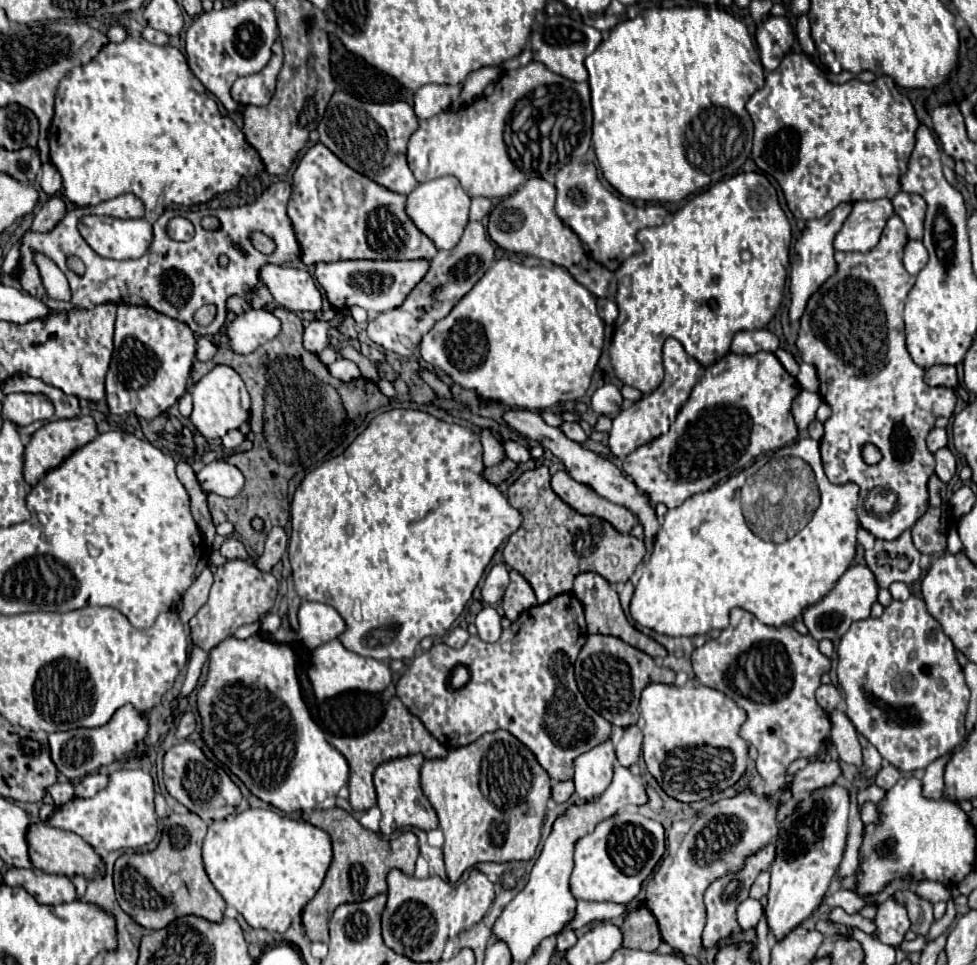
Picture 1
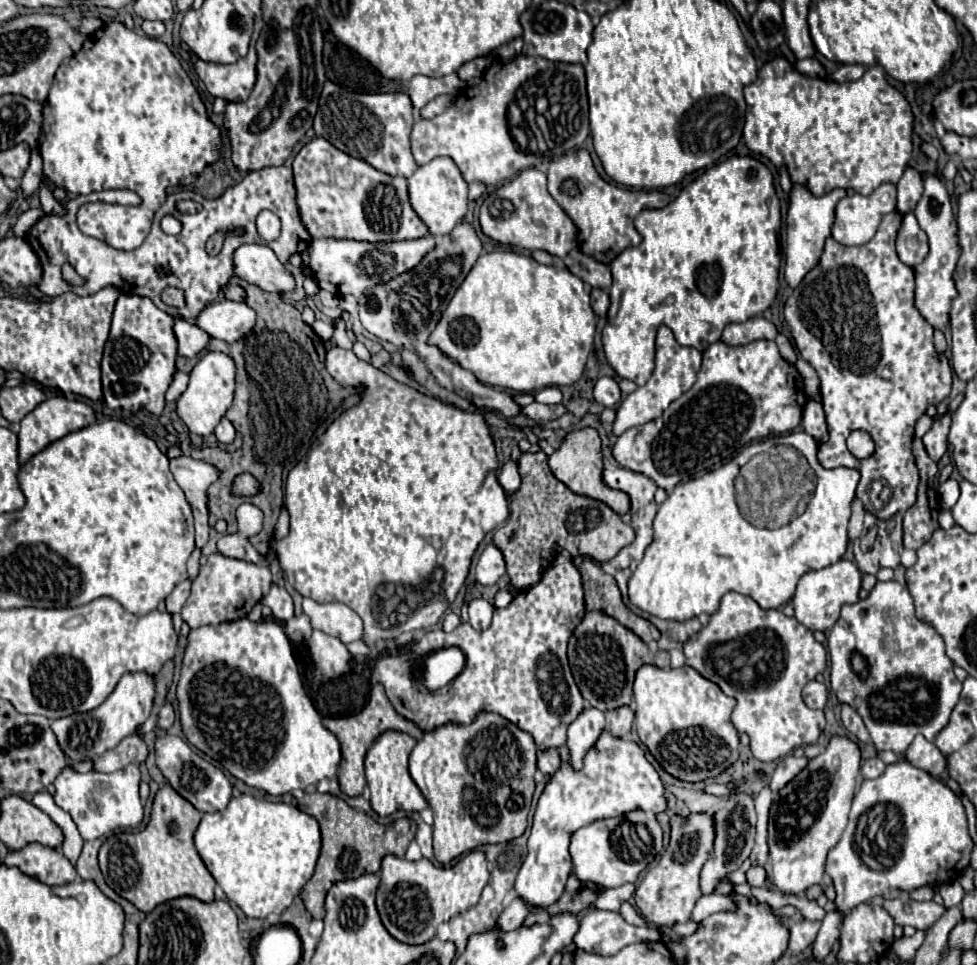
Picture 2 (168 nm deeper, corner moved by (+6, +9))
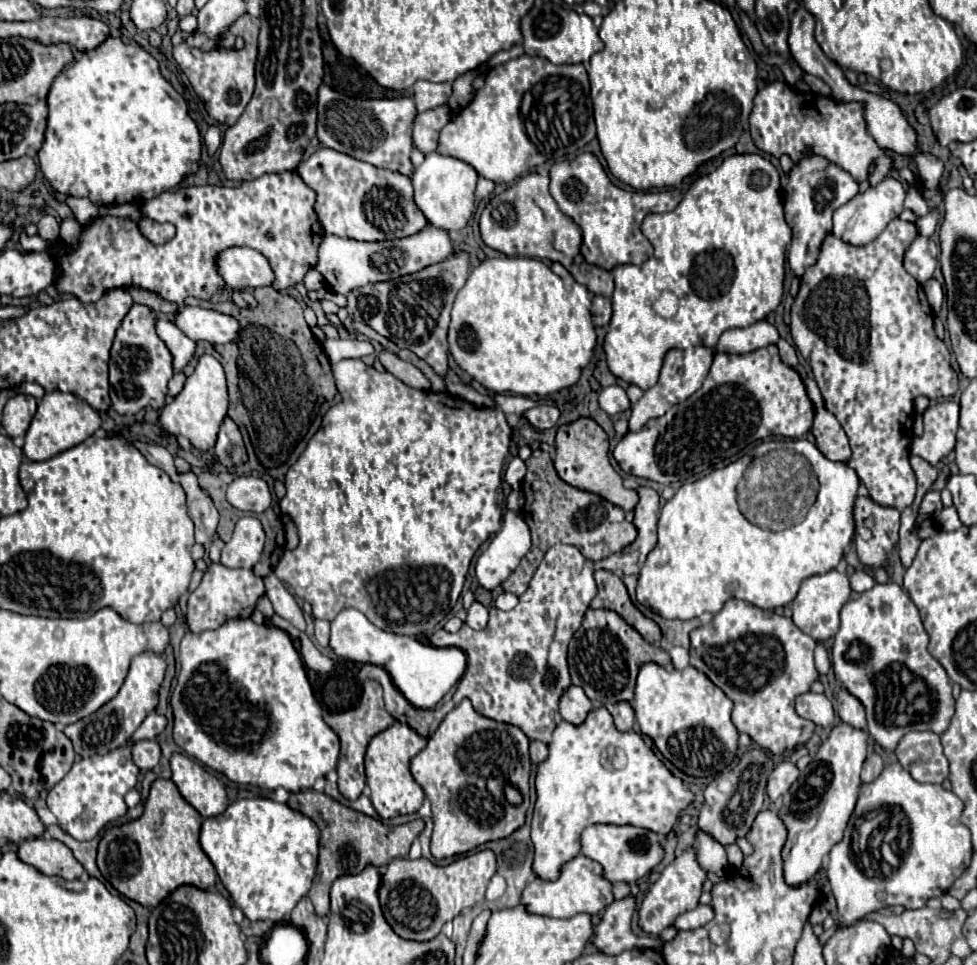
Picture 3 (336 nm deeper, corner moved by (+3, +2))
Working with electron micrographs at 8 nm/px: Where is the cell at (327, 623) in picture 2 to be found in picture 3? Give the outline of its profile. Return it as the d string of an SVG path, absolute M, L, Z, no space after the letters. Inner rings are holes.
M344 609L332 621L330 649L338 657L346 657L356 663L372 663L386 669L396 689L418 709L436 707L438 701L458 683L466 669L466 655L458 647L438 649L432 645L424 645L414 637L382 631L356 609Z

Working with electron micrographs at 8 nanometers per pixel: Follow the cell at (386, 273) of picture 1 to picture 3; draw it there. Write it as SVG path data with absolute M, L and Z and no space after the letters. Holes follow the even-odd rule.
M430 223L424 227L424 231L418 231L416 235L410 235L408 239L392 239L392 241L356 241L348 237L336 237L336 235L324 235L318 251L318 265L316 269L322 273L322 277L328 283L328 289L334 293L346 295L348 291L362 287L366 283L378 283L378 281L392 281L402 275L410 275L416 271L422 271L428 265L440 263L452 255L452 243L450 237L446 239L446 231L432 227Z

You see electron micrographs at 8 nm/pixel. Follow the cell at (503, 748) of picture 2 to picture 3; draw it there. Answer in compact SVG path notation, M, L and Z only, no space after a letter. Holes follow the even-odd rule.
M464 699L454 711L450 711L436 733L428 739L428 745L412 759L410 771L416 783L424 789L428 801L432 803L432 819L434 831L430 849L436 859L454 857L460 853L468 853L486 841L504 839L514 833L526 817L528 809L528 777L530 777L530 755L528 755L528 737L510 723L492 721L474 711L470 699ZM510 783L522 795L520 805L510 805L504 797L504 785Z

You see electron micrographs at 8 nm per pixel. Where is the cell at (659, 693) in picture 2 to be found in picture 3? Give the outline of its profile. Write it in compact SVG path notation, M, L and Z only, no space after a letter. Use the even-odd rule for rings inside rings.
M644 663L632 707L642 733L650 735L660 753L686 775L710 777L732 763L738 749L738 731L730 719L732 701L696 667L688 665L680 671Z

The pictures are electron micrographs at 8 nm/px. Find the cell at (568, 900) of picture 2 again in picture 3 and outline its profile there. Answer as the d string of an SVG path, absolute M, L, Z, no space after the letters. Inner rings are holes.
M580 853L572 861L564 863L556 881L546 881L546 879L534 877L524 889L522 903L528 907L530 913L546 915L546 917L572 917L578 913L596 915L598 911L606 909L614 901L612 883L608 883L608 879L604 879L602 869L604 867L600 867L600 863L588 859L586 855Z

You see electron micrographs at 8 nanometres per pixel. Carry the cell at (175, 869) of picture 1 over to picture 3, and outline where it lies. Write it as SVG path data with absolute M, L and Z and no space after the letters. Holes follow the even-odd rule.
M156 779L144 803L144 813L134 821L128 821L124 825L112 825L104 831L98 843L98 869L104 879L110 881L122 895L138 901L144 907L156 907L178 885L188 883L200 889L212 889L216 869L198 843L202 821L202 815L180 795L178 787L170 779Z

